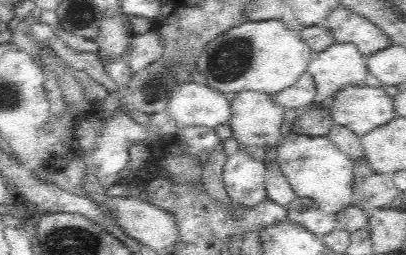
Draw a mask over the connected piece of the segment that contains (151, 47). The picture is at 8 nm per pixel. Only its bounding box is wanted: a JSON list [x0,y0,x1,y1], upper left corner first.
[128,28,164,72]

